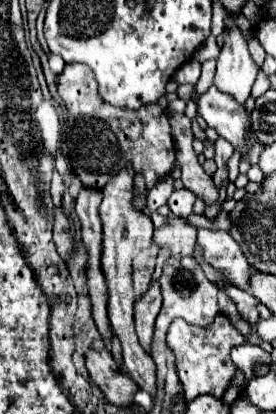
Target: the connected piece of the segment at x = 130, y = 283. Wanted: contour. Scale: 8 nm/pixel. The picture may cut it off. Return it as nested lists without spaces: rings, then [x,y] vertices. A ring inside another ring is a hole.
[[[126,165],[106,187],[104,187],[104,199],[100,205],[100,219],[104,227],[104,237],[102,237],[102,271],[106,275],[106,285],[108,285],[108,319],[112,323],[114,333],[118,335],[122,343],[122,359],[128,375],[140,385],[142,391],[150,393],[156,397],[156,363],[154,359],[142,349],[138,343],[136,331],[134,331],[134,301],[146,293],[156,257],[160,247],[154,243],[152,233],[154,233],[154,223],[152,219],[134,209],[132,199],[132,181],[134,181],[134,169],[132,165]]]

